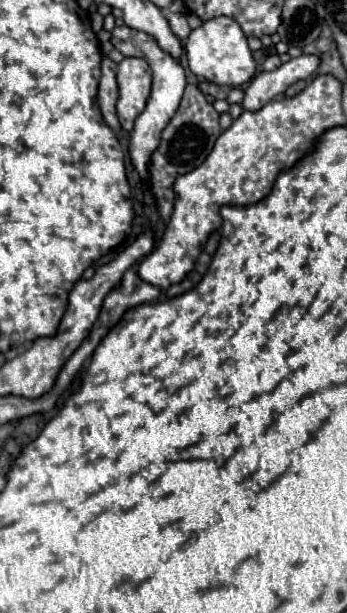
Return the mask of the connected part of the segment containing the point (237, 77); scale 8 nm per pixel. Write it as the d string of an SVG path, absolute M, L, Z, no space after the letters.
M226 16L206 20L200 28L192 30L186 42L186 56L190 70L198 78L204 78L218 86L232 86L232 88L242 86L256 72L256 62L252 58L252 50L248 48L242 28L232 18Z

